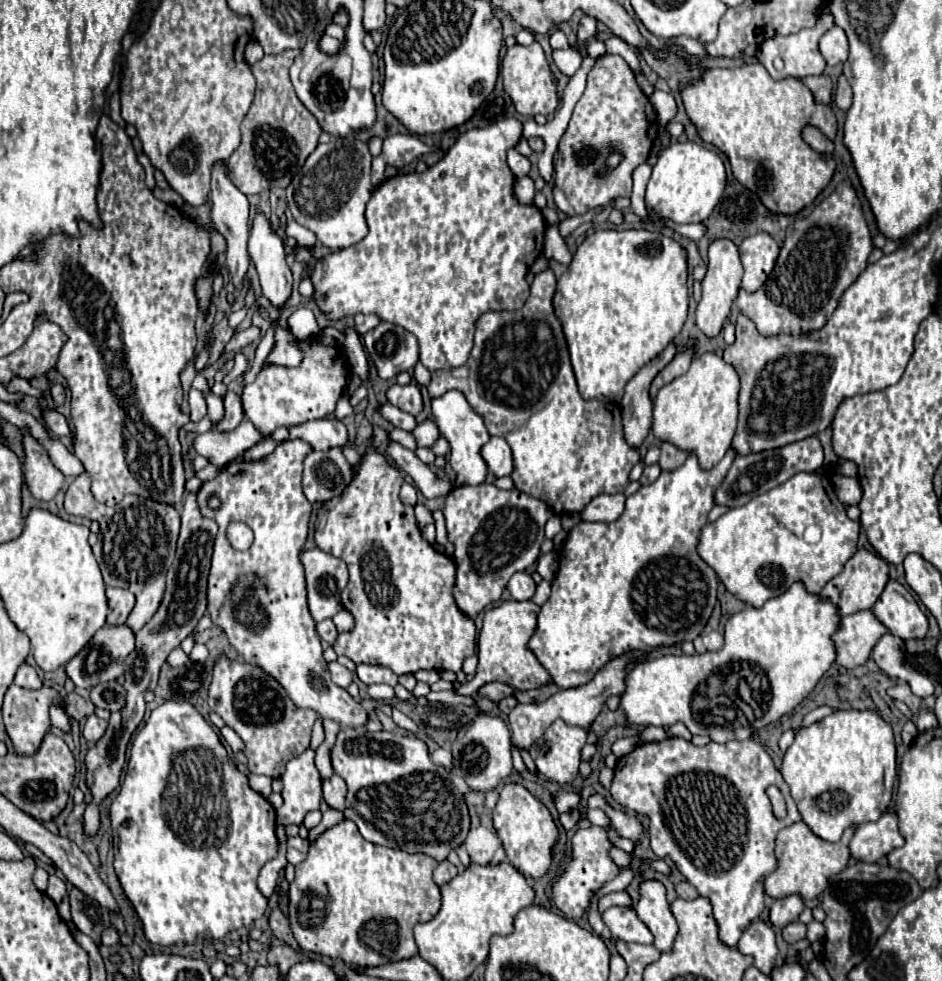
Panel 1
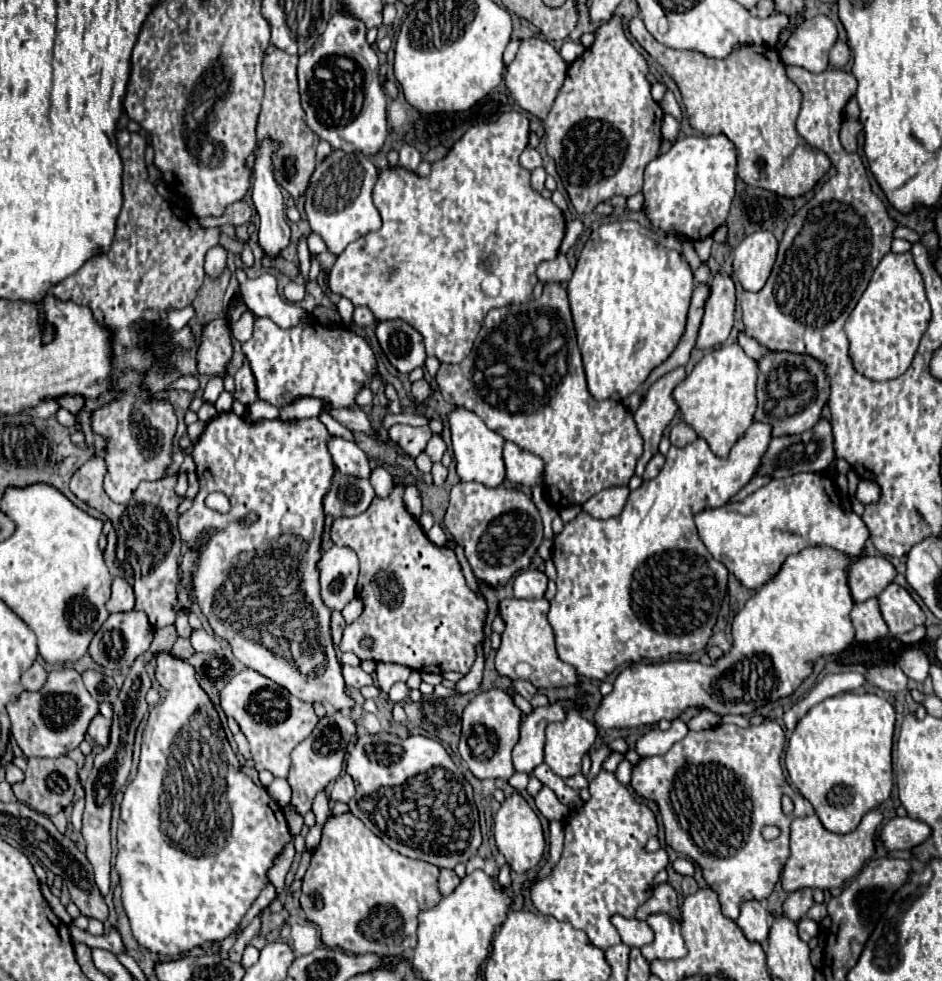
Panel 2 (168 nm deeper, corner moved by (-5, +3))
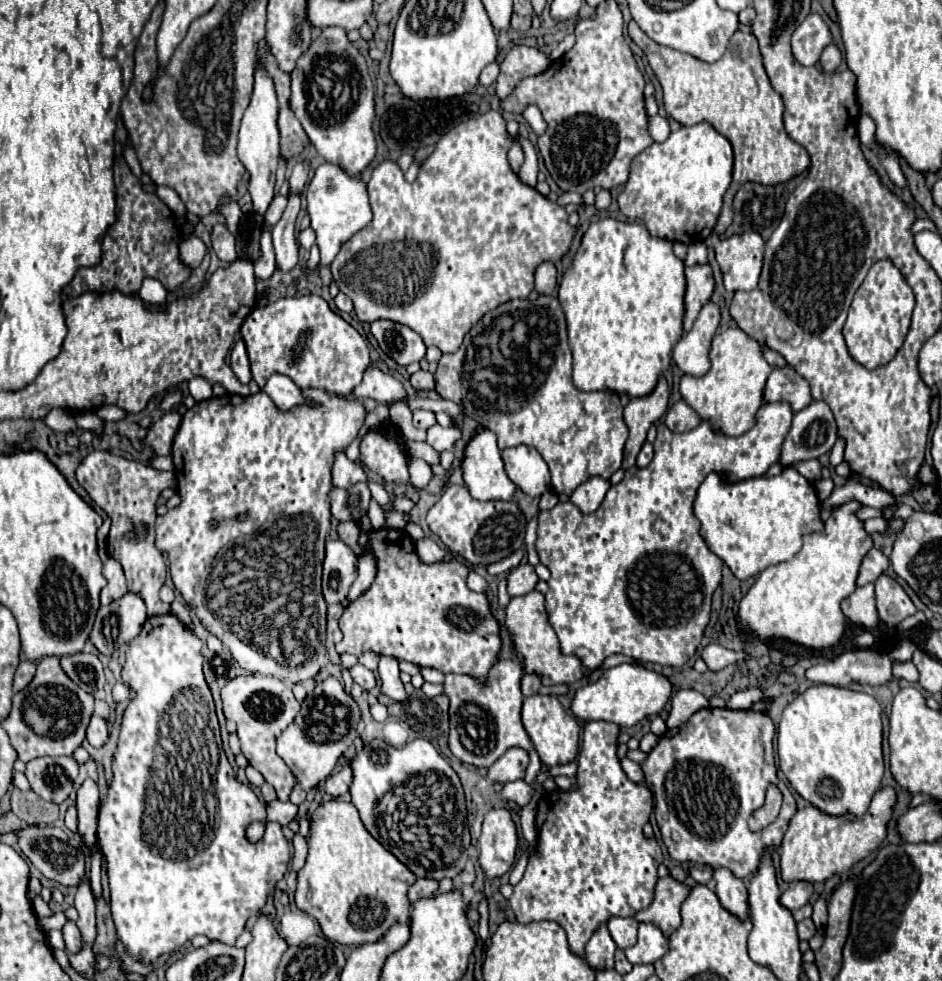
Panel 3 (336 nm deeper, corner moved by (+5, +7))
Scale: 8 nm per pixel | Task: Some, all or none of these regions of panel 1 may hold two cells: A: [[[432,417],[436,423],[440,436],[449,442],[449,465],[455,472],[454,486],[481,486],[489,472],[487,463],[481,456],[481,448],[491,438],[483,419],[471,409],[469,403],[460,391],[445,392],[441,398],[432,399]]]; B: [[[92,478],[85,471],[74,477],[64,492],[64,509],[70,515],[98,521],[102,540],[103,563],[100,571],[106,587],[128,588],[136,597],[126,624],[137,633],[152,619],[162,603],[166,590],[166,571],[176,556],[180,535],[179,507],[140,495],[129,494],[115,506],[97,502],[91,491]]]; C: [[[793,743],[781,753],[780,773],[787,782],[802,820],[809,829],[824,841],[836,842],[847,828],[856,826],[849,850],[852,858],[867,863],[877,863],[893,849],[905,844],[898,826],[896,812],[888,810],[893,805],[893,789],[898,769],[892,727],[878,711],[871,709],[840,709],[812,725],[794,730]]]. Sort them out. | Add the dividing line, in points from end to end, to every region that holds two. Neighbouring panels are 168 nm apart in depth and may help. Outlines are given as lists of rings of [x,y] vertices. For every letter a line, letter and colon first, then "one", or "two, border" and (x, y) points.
A: one
B: one
C: two, border (887, 811), (876, 820), (860, 822), (855, 825)

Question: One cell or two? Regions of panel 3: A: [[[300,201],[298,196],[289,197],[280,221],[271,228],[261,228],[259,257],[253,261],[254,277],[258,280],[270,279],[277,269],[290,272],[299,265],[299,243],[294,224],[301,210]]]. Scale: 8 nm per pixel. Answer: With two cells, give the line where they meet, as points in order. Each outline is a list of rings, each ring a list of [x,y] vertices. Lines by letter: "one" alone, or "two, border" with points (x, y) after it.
A: two, border (270, 228), (273, 248), (277, 268)

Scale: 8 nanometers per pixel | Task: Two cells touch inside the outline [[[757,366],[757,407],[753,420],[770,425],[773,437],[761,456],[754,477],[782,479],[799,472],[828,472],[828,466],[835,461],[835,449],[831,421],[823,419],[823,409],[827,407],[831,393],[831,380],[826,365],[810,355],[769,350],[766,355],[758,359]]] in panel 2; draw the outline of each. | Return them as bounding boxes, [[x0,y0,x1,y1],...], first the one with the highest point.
[[754,350,831,437],[754,419,835,479]]

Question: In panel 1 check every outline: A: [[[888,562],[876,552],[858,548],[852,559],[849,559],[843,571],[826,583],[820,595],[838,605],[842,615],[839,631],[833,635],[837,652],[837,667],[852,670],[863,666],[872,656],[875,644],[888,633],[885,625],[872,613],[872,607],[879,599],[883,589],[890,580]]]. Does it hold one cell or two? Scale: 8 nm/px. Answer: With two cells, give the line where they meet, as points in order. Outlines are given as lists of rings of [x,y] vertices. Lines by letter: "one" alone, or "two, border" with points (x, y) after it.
A: two, border (871, 610), (859, 610), (842, 616)

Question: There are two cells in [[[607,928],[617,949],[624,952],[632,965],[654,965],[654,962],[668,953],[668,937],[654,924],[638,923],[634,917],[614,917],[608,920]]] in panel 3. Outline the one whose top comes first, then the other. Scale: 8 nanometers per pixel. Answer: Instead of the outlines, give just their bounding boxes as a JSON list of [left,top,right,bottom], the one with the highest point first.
[[607,917,639,950],[623,923,668,965]]

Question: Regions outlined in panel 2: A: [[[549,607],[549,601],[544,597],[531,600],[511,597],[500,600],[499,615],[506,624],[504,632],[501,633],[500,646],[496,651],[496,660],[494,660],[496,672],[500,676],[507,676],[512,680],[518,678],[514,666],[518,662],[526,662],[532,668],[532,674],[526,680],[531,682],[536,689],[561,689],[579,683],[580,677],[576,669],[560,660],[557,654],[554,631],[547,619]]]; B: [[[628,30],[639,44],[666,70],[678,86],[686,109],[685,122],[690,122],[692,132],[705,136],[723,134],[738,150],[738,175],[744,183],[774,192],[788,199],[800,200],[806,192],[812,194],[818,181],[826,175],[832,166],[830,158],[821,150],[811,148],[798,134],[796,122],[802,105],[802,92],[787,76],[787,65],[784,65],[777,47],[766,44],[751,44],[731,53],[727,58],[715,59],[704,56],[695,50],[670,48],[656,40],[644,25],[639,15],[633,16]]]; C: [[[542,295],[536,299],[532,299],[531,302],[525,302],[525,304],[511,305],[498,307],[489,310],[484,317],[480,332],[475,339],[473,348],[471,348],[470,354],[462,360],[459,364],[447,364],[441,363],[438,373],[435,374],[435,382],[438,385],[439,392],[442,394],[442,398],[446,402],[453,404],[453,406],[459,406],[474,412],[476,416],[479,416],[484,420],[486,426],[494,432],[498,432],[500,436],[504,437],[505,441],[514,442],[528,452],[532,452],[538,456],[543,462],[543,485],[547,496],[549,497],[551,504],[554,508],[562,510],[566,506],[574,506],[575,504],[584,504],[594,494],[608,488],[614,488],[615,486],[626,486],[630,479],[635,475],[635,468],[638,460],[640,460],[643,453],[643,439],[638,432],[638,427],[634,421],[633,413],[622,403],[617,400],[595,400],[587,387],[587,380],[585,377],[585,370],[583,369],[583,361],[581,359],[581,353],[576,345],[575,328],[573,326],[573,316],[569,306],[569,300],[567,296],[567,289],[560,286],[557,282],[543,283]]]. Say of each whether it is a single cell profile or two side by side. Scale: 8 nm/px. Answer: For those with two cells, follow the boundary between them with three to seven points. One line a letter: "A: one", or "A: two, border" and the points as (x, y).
A: one
B: one
C: one

